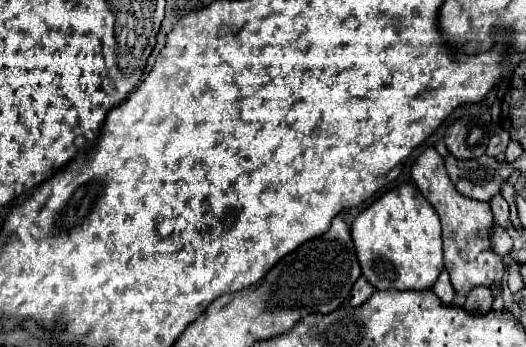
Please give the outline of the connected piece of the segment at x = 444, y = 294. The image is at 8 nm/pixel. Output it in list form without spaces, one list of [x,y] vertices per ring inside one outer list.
[[[443,269],[441,275],[437,277],[437,281],[435,281],[435,285],[433,285],[433,291],[435,291],[435,295],[437,295],[445,305],[449,305],[449,303],[453,301],[455,289],[453,289],[451,279],[449,279],[449,273],[447,273],[445,269]]]

